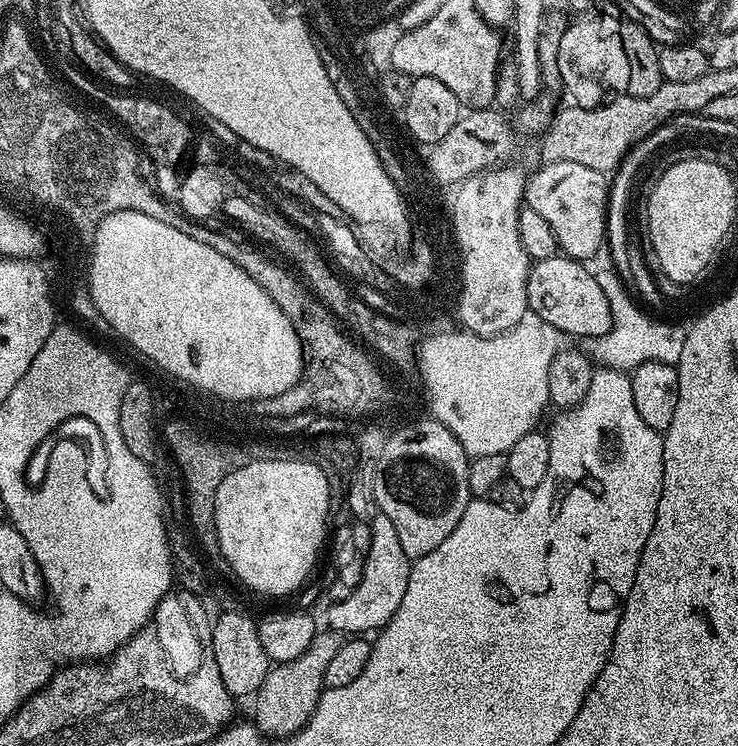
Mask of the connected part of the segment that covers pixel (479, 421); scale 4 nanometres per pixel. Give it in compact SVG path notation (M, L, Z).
M521 322L513 326L512 331L503 332L501 336L475 336L472 332L465 332L463 336L440 336L439 339L432 340L424 347L424 374L427 377L428 388L431 388L433 411L431 415L435 419L441 420L448 429L462 442L462 446L467 450L469 457L475 458L486 454L506 454L522 434L533 431L540 420L540 415L544 412L544 407L549 407L548 398L548 371L550 364L554 362L556 353L562 347L562 334L554 326L541 324L539 322Z

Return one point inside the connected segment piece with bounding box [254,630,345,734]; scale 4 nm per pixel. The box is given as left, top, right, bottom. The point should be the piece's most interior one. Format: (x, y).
(290, 693)

